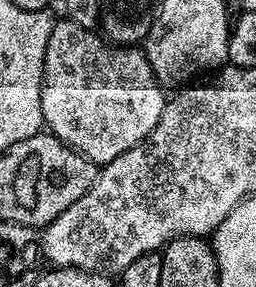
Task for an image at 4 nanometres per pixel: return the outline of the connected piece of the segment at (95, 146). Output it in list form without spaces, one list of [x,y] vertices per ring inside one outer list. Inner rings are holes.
[[[68,20],[54,21],[51,40],[43,56],[41,107],[48,133],[66,142],[91,163],[104,164],[135,148],[159,124],[159,116],[167,101],[166,87],[153,75],[144,49],[118,46],[106,40],[96,29],[88,30]]]

